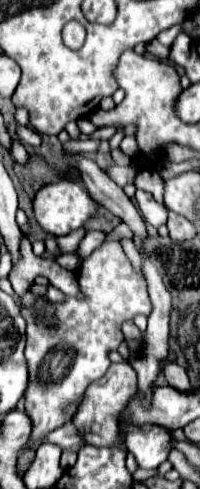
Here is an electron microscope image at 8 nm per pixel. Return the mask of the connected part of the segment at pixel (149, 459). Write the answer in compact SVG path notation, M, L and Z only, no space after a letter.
M123 426L129 452L135 456L139 468L157 468L167 460L173 448L173 434L163 426Z

